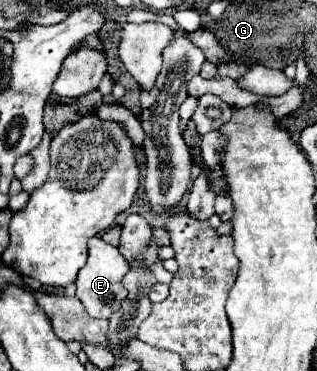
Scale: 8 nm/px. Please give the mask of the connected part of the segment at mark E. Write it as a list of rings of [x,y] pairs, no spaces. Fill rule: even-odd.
[[[100,237],[90,239],[88,243],[88,261],[86,265],[78,271],[78,279],[76,279],[76,297],[82,301],[82,305],[86,307],[88,315],[94,319],[110,319],[110,315],[114,311],[120,309],[120,303],[126,299],[126,289],[122,285],[124,275],[128,273],[130,265],[128,261],[120,255],[120,251],[108,243],[104,243]]]

